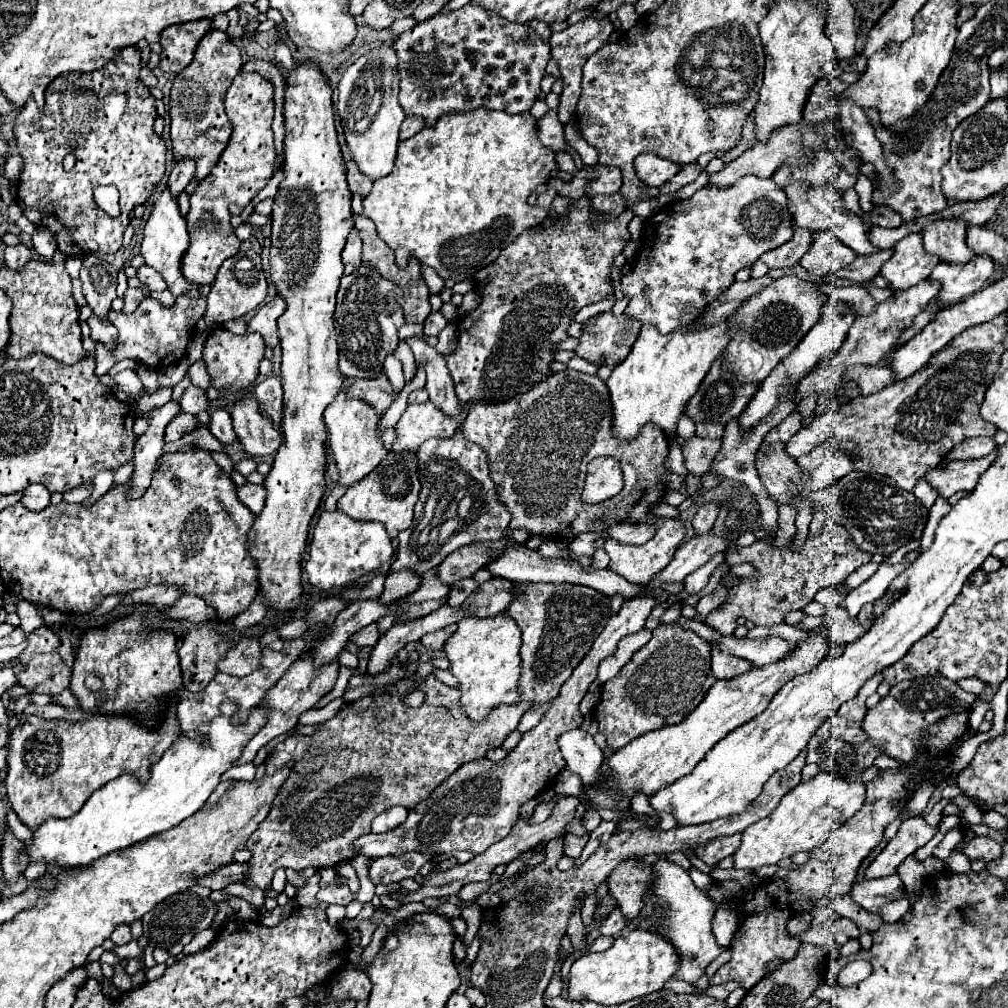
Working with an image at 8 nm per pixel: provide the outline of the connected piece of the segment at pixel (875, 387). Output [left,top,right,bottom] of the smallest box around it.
[847,365,893,395]

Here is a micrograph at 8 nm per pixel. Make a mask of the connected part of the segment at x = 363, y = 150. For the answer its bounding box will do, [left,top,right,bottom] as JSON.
[337,45,405,181]

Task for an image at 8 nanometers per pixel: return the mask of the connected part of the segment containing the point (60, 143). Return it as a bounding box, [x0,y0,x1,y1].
[15,47,165,257]

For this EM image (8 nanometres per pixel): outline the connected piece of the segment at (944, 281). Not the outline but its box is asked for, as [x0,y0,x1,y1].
[929,255,995,307]

